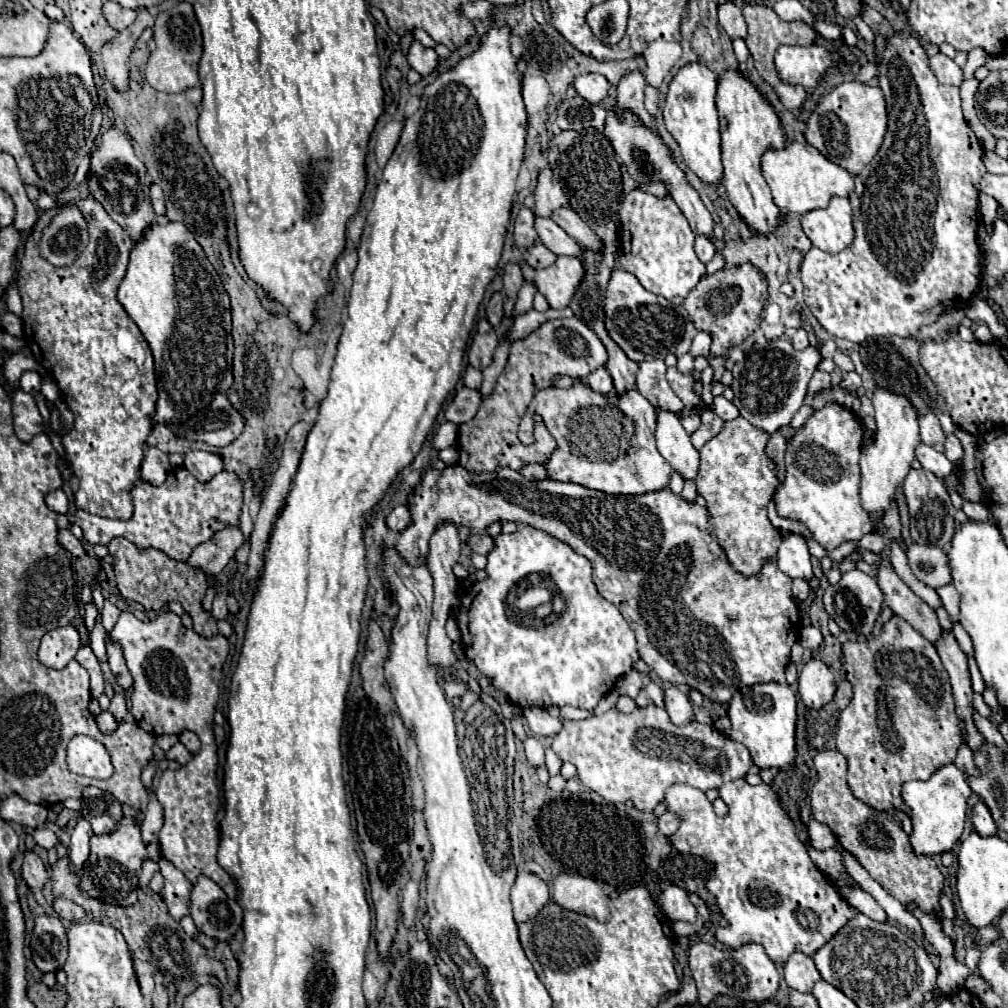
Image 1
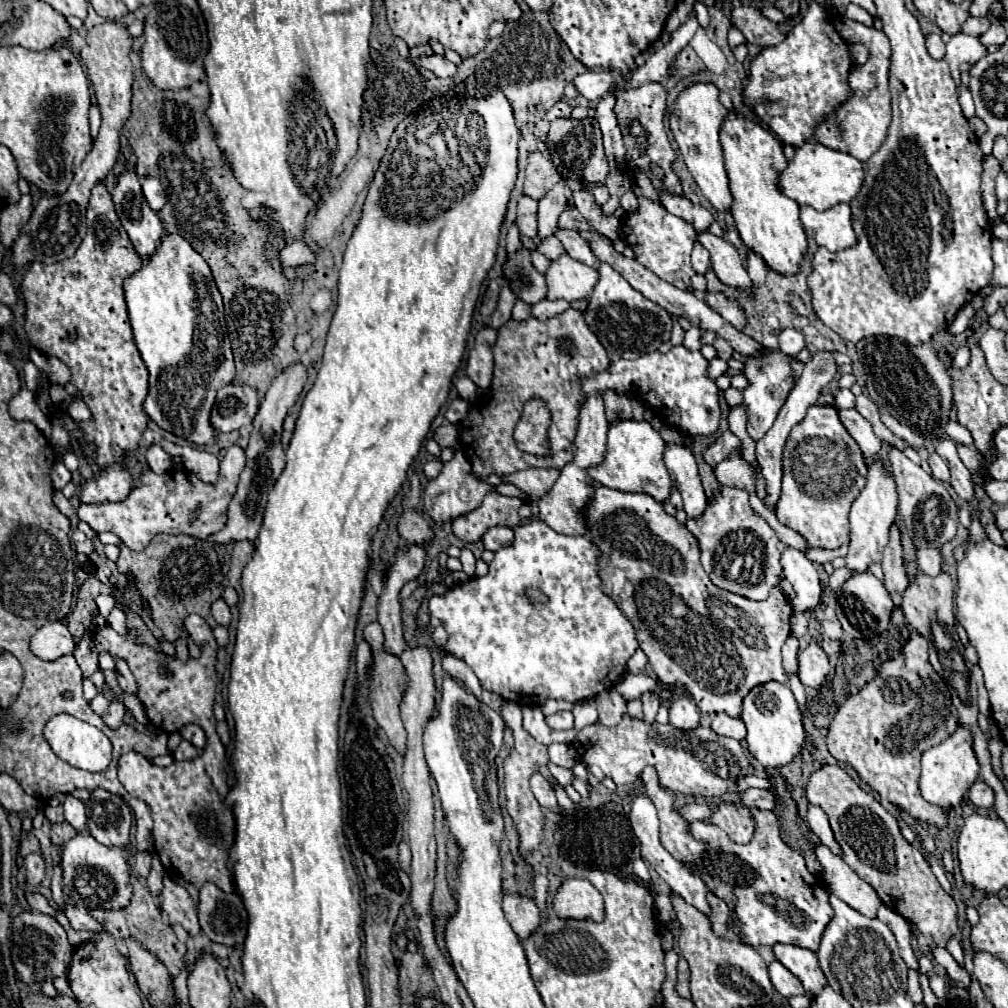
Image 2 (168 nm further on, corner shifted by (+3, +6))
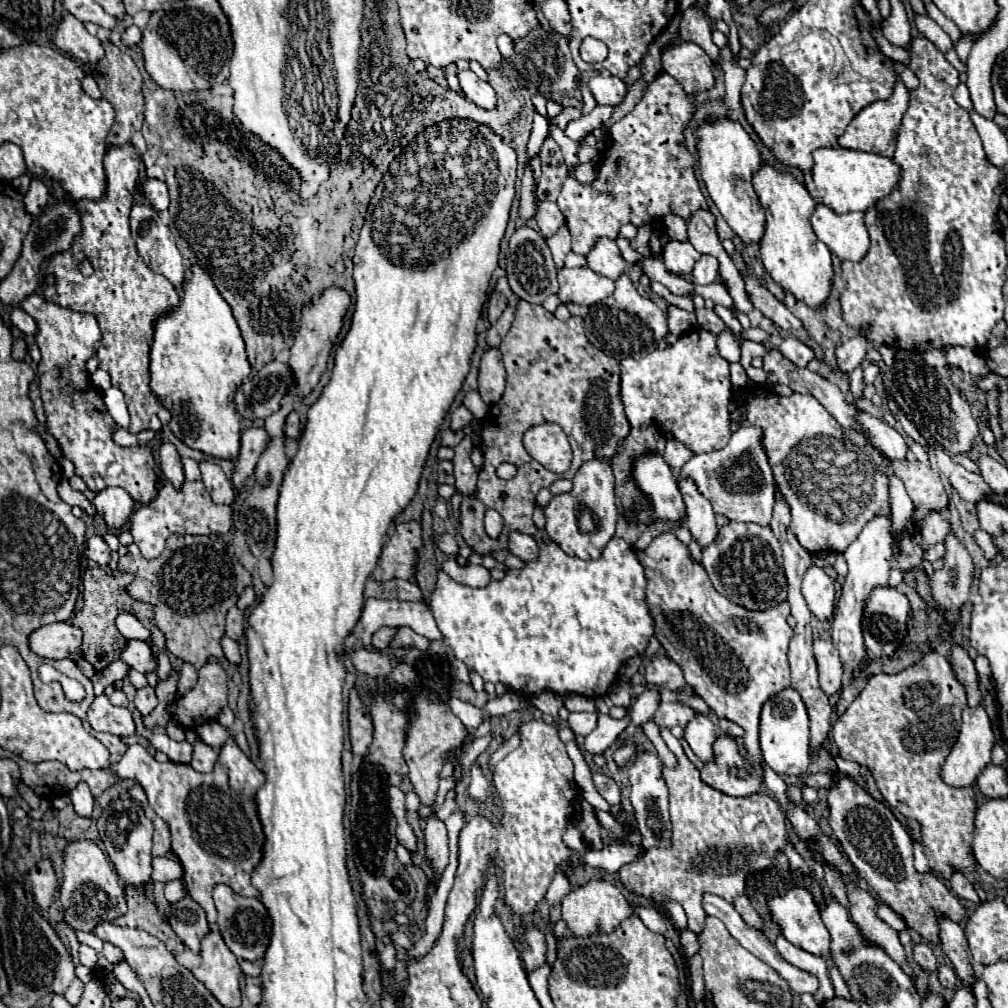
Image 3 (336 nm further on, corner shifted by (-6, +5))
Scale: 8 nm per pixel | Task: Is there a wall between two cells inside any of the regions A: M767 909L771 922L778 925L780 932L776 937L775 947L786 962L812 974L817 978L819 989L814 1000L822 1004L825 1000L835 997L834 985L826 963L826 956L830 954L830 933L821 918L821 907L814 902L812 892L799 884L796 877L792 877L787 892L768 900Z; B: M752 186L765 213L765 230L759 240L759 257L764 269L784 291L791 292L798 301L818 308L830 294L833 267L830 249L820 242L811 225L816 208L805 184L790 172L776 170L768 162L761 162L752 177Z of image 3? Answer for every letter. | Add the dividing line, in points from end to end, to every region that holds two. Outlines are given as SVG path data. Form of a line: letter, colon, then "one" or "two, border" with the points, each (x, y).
A: two, border (779, 934), (781, 933), (795, 945), (824, 957)
B: one

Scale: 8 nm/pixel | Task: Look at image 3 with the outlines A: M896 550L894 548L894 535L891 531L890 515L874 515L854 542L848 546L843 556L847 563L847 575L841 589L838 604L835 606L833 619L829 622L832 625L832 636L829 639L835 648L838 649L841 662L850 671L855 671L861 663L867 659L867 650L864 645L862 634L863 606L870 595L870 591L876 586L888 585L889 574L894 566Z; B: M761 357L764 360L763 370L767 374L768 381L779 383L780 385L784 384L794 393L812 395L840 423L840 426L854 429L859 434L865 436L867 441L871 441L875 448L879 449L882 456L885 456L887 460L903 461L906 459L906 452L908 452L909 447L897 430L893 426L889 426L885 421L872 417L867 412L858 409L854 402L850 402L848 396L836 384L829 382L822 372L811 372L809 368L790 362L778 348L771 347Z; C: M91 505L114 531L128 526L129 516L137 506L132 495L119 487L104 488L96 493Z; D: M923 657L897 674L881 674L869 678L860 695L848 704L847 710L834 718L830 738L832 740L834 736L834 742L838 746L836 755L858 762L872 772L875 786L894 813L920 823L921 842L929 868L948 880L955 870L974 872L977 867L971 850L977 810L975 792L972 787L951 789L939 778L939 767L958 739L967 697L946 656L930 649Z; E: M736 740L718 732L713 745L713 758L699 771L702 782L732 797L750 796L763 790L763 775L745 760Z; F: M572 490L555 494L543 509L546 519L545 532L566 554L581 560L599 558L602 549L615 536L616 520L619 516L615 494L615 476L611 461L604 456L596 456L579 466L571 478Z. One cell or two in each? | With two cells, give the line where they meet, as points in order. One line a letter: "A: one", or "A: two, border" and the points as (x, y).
A: one
B: two, border (860, 410), (857, 419), (865, 427), (871, 440)
C: one
D: one
E: one
F: one

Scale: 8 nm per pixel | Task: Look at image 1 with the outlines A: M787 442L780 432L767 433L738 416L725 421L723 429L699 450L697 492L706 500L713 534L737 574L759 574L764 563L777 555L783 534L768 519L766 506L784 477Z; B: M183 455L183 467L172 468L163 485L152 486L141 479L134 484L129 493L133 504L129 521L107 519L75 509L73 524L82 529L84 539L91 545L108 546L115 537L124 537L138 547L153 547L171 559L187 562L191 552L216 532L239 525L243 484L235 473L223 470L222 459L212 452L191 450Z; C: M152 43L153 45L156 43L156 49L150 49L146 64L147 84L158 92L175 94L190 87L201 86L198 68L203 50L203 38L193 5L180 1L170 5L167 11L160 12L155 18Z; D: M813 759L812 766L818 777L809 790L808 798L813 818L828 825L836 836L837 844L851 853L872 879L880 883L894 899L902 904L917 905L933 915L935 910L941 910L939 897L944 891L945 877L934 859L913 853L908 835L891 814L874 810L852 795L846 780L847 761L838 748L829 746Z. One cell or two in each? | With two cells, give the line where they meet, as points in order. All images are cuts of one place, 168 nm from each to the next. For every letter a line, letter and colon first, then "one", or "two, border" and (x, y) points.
A: two, border (771, 434), (764, 450), (782, 467)
B: two, border (183, 467), (201, 482), (205, 482), (223, 470)
C: one
D: one

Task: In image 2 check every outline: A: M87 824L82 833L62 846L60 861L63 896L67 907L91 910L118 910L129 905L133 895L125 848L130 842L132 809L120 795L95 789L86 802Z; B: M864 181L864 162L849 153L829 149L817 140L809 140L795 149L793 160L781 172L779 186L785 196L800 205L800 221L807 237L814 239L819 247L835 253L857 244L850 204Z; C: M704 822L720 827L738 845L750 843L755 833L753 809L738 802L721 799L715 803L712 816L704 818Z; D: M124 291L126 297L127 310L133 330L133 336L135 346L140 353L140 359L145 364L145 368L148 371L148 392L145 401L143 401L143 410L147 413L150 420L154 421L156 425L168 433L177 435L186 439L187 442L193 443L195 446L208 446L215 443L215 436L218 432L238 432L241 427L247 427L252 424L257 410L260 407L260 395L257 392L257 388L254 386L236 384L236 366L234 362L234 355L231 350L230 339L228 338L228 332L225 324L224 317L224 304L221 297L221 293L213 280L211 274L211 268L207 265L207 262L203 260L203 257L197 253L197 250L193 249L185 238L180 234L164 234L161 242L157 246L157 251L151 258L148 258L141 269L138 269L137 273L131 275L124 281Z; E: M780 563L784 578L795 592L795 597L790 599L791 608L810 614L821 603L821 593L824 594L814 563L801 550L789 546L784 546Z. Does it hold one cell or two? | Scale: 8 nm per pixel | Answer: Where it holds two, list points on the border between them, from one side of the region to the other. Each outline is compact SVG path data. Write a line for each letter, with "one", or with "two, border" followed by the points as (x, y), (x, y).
A: two, border (85, 828), (103, 844), (124, 848)
B: two, border (849, 204), (847, 202), (839, 202), (825, 210), (817, 210), (807, 204), (800, 206)
C: one
D: two, border (234, 382), (229, 382), (216, 394), (210, 410), (209, 422), (217, 432)
E: one

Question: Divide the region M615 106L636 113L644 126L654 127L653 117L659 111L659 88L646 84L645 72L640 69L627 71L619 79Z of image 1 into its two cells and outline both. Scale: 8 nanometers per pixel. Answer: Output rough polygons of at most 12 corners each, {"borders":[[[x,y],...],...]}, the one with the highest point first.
{"borders":[[[627,71],[619,79],[615,106],[636,113],[654,127],[644,104],[645,72]],[[645,87],[644,104],[651,116],[659,111],[659,88]]]}

